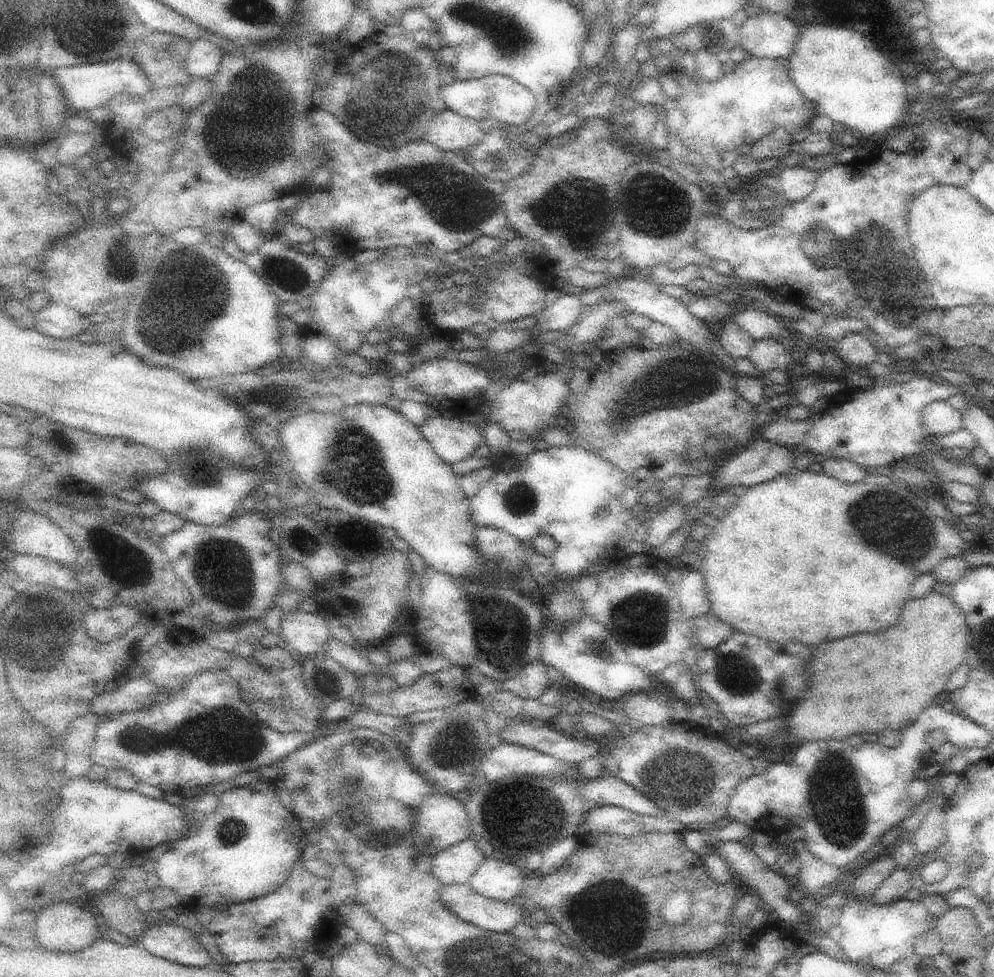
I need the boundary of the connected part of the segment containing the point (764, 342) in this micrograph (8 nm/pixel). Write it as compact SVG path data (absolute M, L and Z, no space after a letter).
M772 338L756 339L747 358L763 374L772 372L774 369L793 369L790 352Z

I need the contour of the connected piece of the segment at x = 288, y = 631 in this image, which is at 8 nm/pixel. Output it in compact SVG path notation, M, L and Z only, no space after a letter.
M296 610L281 620L281 637L286 646L298 658L324 654L324 646L331 639L328 622L321 614Z

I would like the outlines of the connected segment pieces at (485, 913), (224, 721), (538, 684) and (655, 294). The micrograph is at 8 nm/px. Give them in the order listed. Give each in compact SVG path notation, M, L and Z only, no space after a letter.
M470 883L444 885L441 889L441 900L459 920L476 925L491 933L512 932L510 930L524 919L527 919L533 926L536 926L528 917L522 916L525 910L521 901L505 903L504 901L489 899L480 893L473 892Z
M212 668L192 677L184 688L180 688L180 692L160 698L150 708L100 716L92 760L109 770L128 770L138 783L156 786L164 794L182 794L184 788L231 782L243 772L259 771L263 767L279 764L317 738L314 734L303 732L280 733L265 726L251 706L240 698L238 682L228 672Z
M535 660L527 664L514 678L503 682L505 693L518 695L524 700L527 698L540 698L546 692L551 680L546 672L545 664Z
M624 278L624 280L612 280L612 282L607 279L602 286L596 286L596 288L590 288L589 290L583 289L579 299L587 310L593 308L597 304L608 301L616 304L622 309L642 314L653 322L656 321L662 325L670 326L676 330L680 338L686 340L686 346L692 346L692 348L710 355L717 362L721 361L721 359L717 359L715 356L718 349L721 348L720 342L718 342L718 334L716 334L717 336L712 334L710 328L708 328L702 320L695 318L688 311L686 305L680 302L679 299L664 294L661 288L655 286L653 283L639 279Z

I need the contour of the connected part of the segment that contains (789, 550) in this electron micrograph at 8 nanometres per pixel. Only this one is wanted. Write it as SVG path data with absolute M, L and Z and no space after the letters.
M792 469L782 476L777 476L768 482L750 487L750 490L739 497L738 502L729 510L729 513L721 518L719 524L710 529L700 549L702 558L702 570L705 583L711 600L711 611L716 616L728 623L736 631L763 638L767 641L787 643L798 641L814 649L822 642L852 636L858 632L884 632L892 626L896 626L901 617L904 605L912 596L912 586L916 584L918 576L924 573L932 573L944 559L948 557L960 557L972 548L972 544L965 542L957 531L957 525L946 522L934 515L931 508L923 499L917 497L913 489L908 489L908 484L894 480L896 484L890 486L876 486L870 482L857 482L848 484L837 478L820 474L810 470L799 471Z

